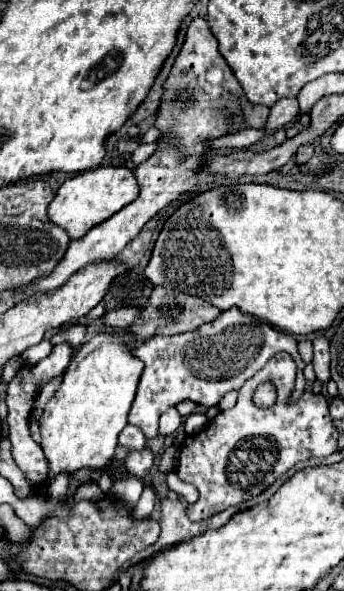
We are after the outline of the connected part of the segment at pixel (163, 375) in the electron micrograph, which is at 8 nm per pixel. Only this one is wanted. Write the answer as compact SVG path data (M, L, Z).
M239 308L221 312L217 320L199 326L195 332L153 336L135 348L135 356L145 362L145 370L141 374L137 396L129 412L129 424L137 426L145 438L151 440L159 434L159 416L167 408L173 408L183 400L193 400L205 408L217 406L227 392L239 390L245 380L259 372L277 352L289 352L297 362L295 386L288 402L292 405L301 397L305 388L305 362L297 352L297 340L269 326L267 322L243 314Z

